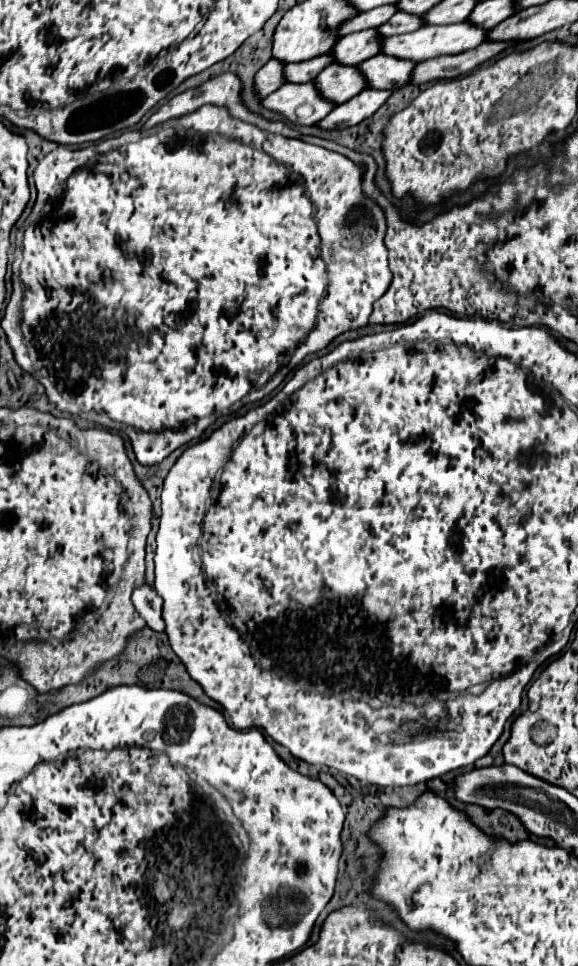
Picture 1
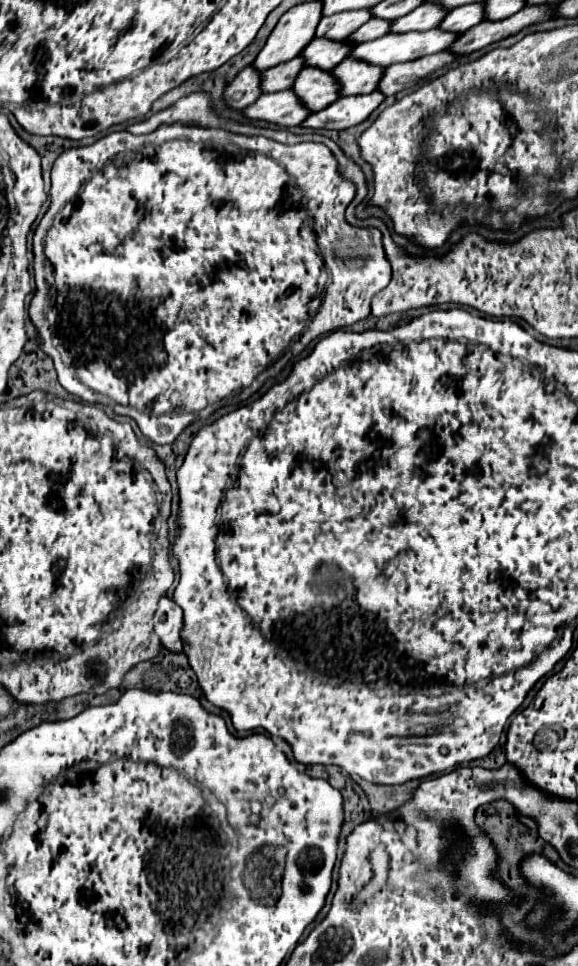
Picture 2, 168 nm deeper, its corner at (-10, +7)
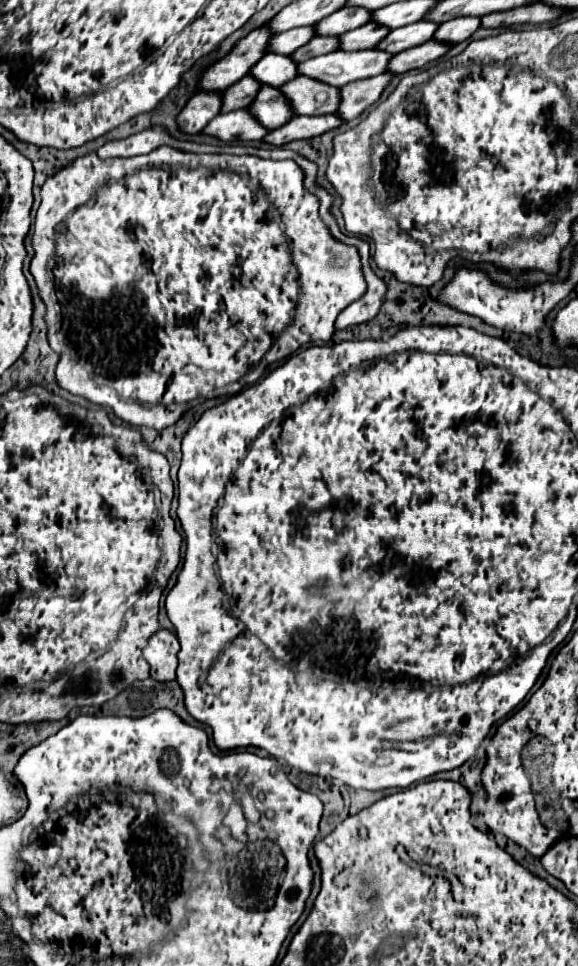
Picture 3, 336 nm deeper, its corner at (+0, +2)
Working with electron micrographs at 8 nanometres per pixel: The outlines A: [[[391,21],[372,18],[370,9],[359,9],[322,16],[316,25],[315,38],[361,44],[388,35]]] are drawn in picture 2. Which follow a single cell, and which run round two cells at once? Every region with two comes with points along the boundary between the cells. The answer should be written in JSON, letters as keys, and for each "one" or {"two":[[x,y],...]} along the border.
{"A":{"two":[[371,18],[351,32],[345,39]]}}

